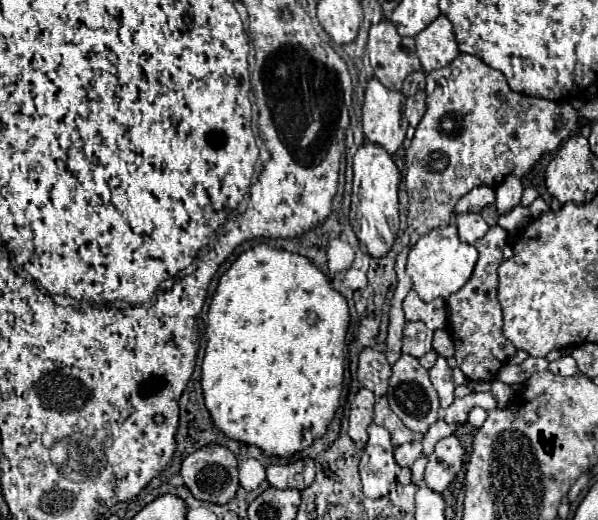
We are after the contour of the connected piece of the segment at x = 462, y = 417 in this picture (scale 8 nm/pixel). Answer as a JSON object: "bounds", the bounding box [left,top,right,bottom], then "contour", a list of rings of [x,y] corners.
{"bounds":[438,393,496,423],"contour":[[[470,393],[462,399],[454,399],[450,407],[440,409],[438,417],[446,423],[466,423],[470,409],[476,405],[496,405],[496,399],[492,393]]]}

